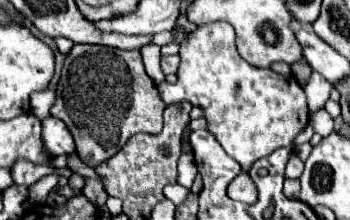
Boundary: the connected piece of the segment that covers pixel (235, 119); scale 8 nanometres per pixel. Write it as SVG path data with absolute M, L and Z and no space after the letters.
M209 23L197 27L181 45L181 65L177 71L177 83L161 83L159 93L165 103L179 103L189 101L191 105L197 105L203 109L203 117L207 119L207 131L215 135L219 145L227 151L229 157L235 157L235 161L242 167L242 172L237 179L233 179L227 187L227 195L241 203L255 203L257 201L257 187L248 175L249 167L261 159L273 153L279 147L291 147L293 139L299 131L303 131L309 123L307 115L307 99L303 87L297 83L293 75L279 75L271 69L259 69L249 65L237 55L235 49L235 31L229 23Z

